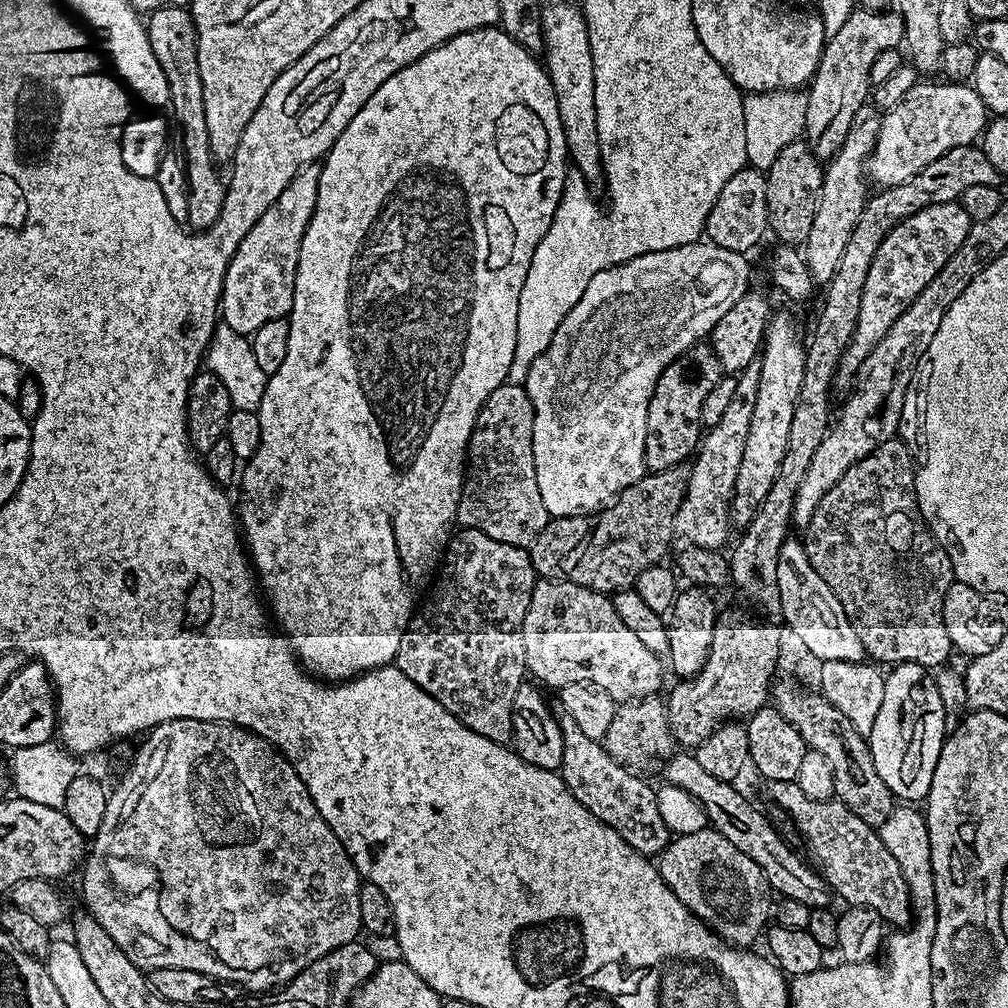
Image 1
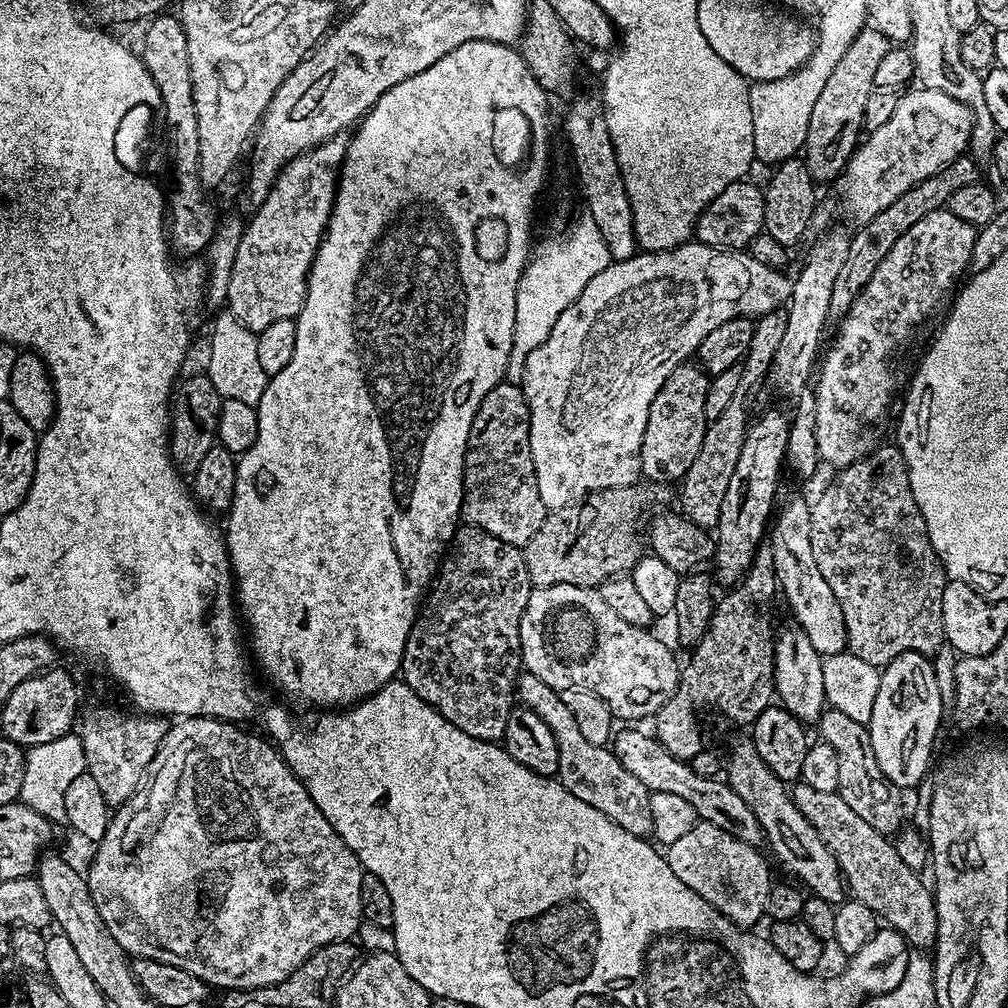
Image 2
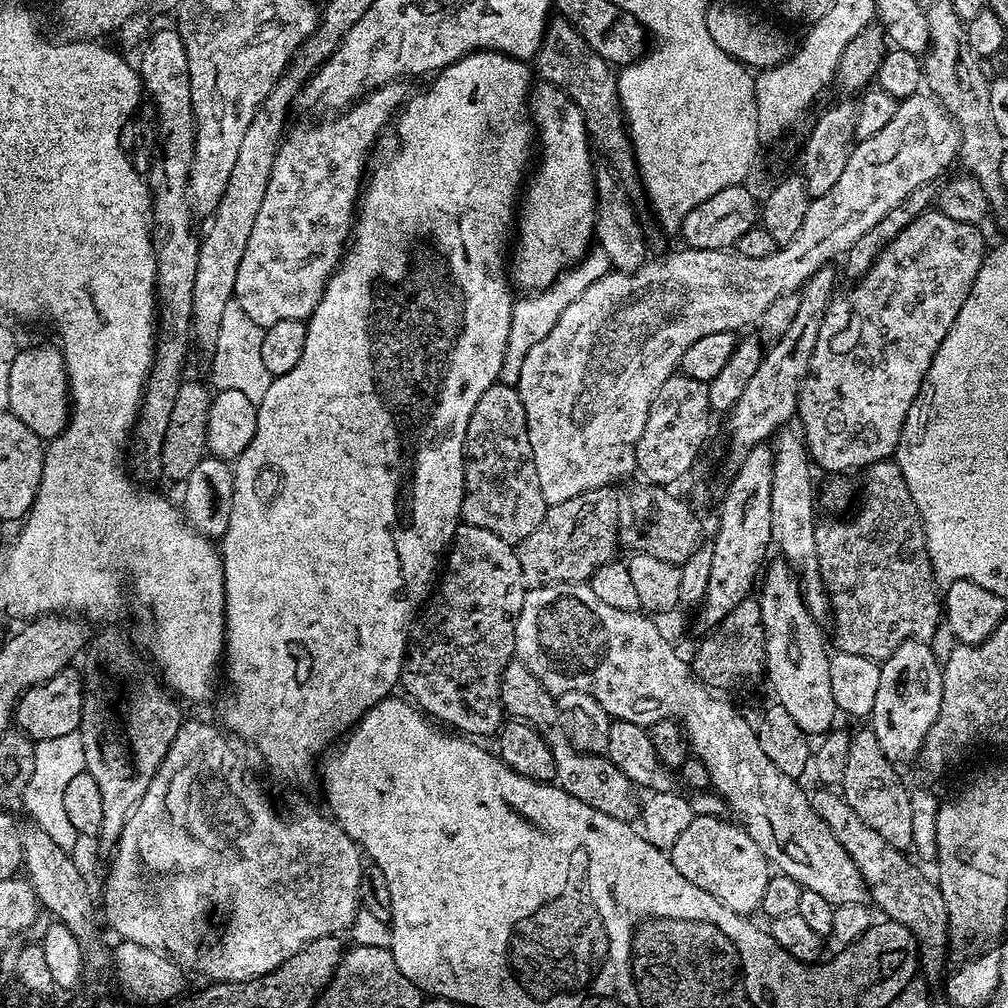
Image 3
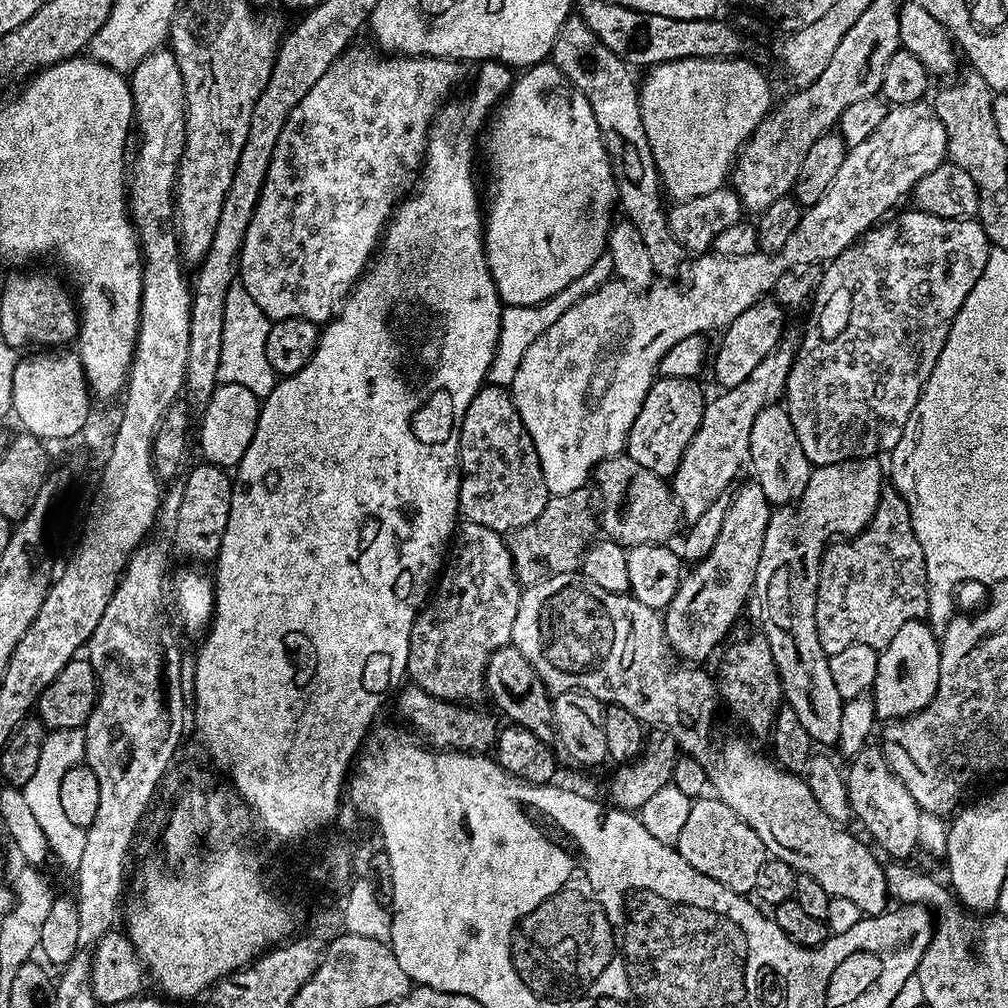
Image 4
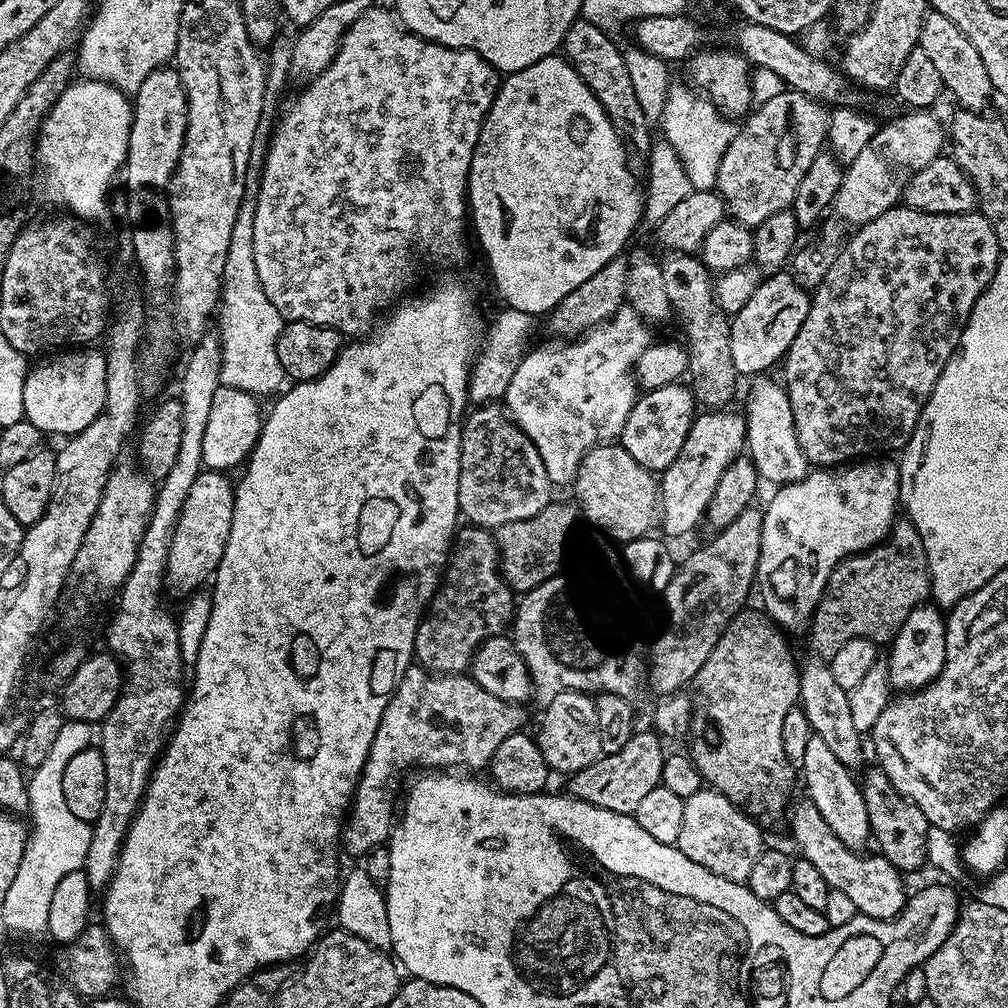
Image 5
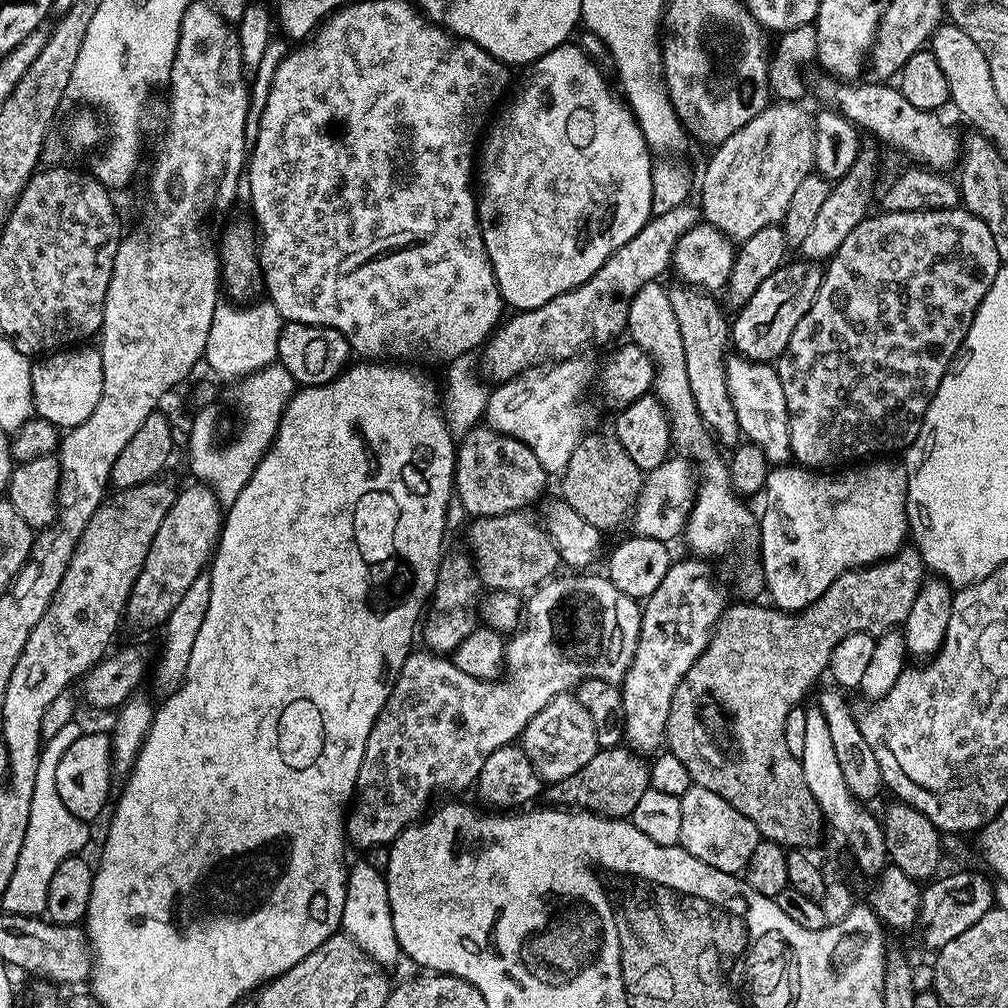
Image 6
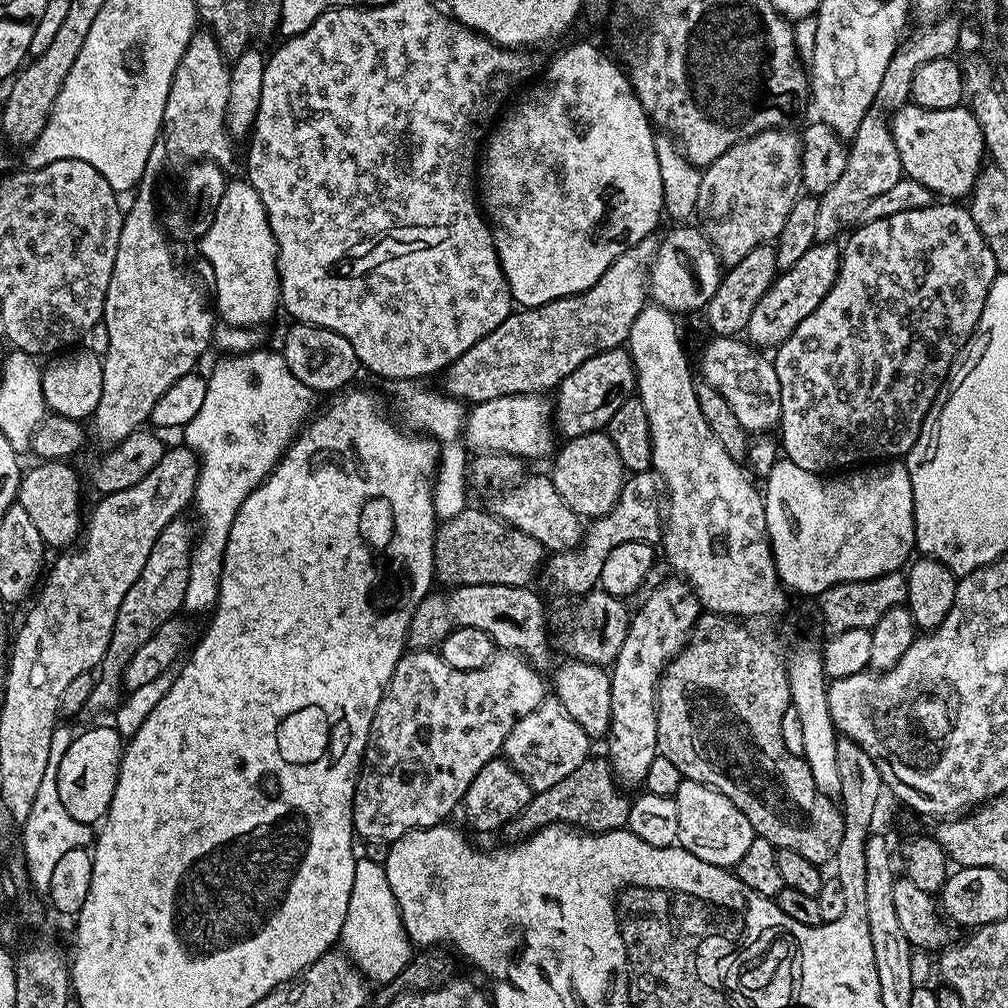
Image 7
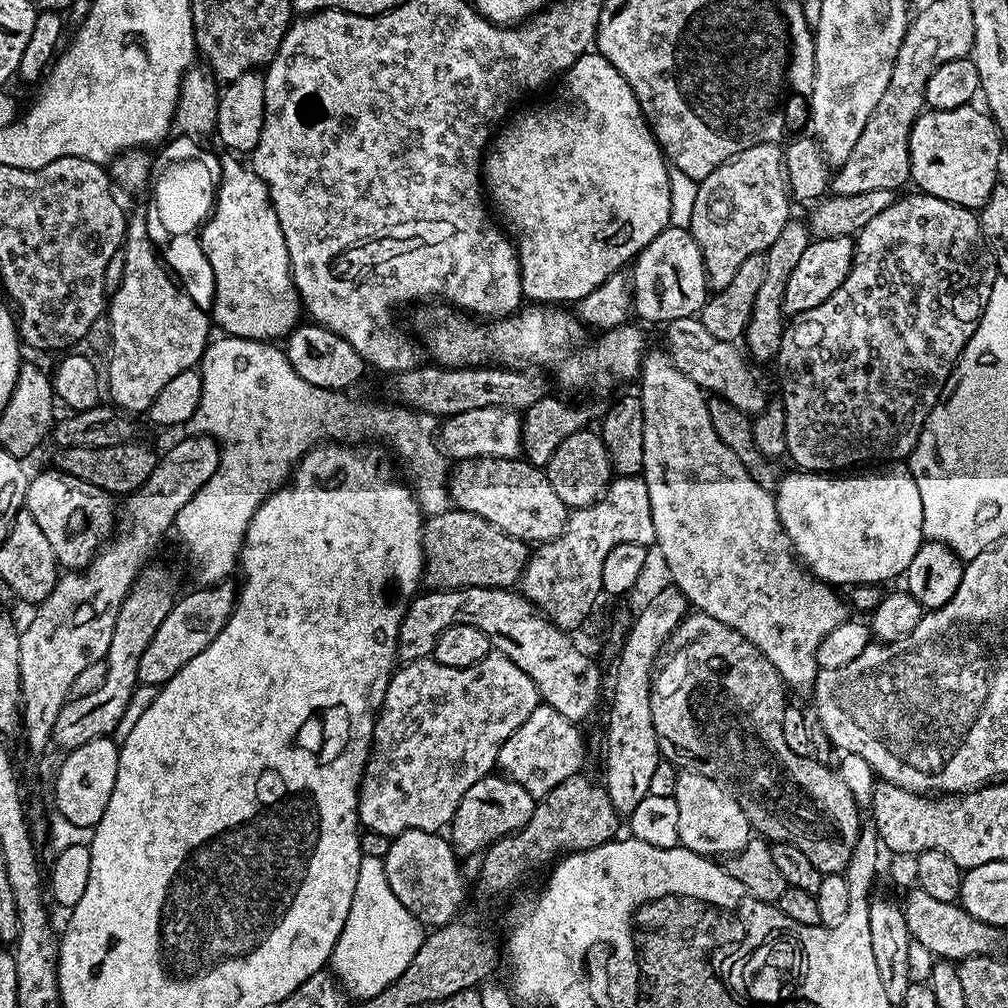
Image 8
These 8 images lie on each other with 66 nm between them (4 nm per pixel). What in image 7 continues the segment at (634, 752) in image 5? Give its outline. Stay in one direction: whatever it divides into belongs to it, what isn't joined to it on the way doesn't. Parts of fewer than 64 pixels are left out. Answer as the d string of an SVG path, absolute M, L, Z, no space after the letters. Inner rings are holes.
M589 755L588 759L582 762L582 766L578 766L578 770L573 770L571 774L566 774L562 782L554 782L554 786L535 793L532 801L516 817L514 828L524 832L523 834L538 832L550 824L571 826L588 834L627 829L632 800L624 793L627 791L617 780L611 763L603 755L600 756Z

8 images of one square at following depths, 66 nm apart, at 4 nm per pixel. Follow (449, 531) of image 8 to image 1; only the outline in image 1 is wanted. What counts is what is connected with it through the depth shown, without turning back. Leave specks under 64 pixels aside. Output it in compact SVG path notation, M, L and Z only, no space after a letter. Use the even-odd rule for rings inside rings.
M687 467L648 472L595 514L549 519L548 525L530 545L537 577L548 582L577 584L605 594L631 589L642 570L665 559L663 556L674 537L676 515L684 501L687 485Z

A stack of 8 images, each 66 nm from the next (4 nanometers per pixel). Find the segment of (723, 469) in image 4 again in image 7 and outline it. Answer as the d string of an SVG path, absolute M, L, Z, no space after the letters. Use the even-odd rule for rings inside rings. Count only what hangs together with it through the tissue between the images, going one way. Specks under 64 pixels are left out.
M654 470L637 472L629 475L624 482L624 489L618 502L604 516L597 516L592 524L583 529L582 539L578 547L569 552L557 552L549 555L546 560L548 580L560 592L569 592L569 597L583 596L593 591L600 583L602 562L614 550L614 546L622 546L622 542L643 540L644 543L655 545L662 536L662 481Z

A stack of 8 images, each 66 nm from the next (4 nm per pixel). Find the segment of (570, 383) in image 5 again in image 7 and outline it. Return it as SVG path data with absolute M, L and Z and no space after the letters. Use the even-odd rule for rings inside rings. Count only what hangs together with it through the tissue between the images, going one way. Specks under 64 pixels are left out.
M503 396L490 398L490 402L471 405L464 418L464 446L473 453L505 452L511 456L527 458L529 461L551 453L554 437L554 412L545 397Z

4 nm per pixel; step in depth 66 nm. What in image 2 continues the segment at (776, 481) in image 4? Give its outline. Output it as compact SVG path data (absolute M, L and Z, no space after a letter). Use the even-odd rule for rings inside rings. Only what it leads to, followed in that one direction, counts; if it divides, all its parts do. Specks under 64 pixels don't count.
M800 496L782 504L770 526L776 583L782 593L782 600L788 603L788 608L792 611L791 619L800 625L806 638L810 638L810 646L814 646L821 657L833 656L847 649L848 635L846 622L842 618L842 606L838 606L838 598L834 598L831 579L822 570L818 570L818 562L814 562L814 549L810 546L812 509L809 501L804 501Z

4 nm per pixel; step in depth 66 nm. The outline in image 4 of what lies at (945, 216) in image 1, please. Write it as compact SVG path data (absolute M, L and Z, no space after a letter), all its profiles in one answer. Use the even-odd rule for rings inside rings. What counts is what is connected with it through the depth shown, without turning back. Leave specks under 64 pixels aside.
M909 211L897 220L869 228L852 247L825 265L815 288L812 316L801 333L784 395L791 425L813 467L879 457L896 448L958 310L986 270L990 245L979 219L951 220Z

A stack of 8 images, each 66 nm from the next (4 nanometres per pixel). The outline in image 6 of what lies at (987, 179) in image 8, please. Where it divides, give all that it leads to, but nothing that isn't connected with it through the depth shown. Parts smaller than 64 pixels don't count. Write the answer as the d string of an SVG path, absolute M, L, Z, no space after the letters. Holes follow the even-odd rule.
M820 74L820 77L816 80L816 96L820 100L833 100L835 111L842 113L846 117L847 120L852 121L853 124L856 125L857 128L861 130L867 130L869 128L870 131L873 132L874 135L877 136L880 140L885 140L888 144L893 144L896 148L901 148L902 151L905 152L908 156L913 156L915 163L917 165L923 166L925 168L931 168L933 170L948 170L948 167L955 165L957 161L961 159L962 156L962 140L958 135L955 136L954 133L951 132L950 129L947 128L946 125L940 124L939 115L936 112L923 112L922 110L918 110L914 106L910 106L910 102L906 102L906 98L902 98L902 94L900 93L899 87L893 86L888 82L871 82L872 84L860 84L861 82L841 82L836 79L835 76L829 76L827 74Z

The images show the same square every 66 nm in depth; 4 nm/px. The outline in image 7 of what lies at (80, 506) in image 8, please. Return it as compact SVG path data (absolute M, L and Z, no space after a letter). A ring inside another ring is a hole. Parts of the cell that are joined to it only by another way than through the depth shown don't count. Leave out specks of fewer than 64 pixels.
M63 460L36 462L29 472L27 469L20 477L18 502L22 510L26 510L30 518L34 518L34 526L38 526L38 534L42 534L49 549L64 550L75 545L82 532L80 480L70 465L71 463Z

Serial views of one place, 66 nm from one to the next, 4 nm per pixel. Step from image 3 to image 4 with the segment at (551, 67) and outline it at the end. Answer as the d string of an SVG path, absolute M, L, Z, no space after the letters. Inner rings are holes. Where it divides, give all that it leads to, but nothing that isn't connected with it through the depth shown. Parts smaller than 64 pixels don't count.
M576 14L569 15L568 20L562 22L558 36L554 38L550 63L558 70L562 70L564 77L583 94L586 102L590 102L590 110L594 110L594 122L598 124L600 140L604 143L604 149L612 167L612 176L616 180L619 211L624 211L621 213L631 222L634 230L642 234L642 242L650 254L650 266L653 273L660 278L676 278L680 271L681 275L689 263L690 253L680 245L678 238L674 238L668 225L666 204L660 201L660 196L662 197L660 173L656 171L652 147L646 138L646 130L642 126L638 80L632 77L633 69L625 64L622 58L618 58L618 54L614 54L610 46L603 44L598 34L594 34L590 26L586 26L586 22Z

